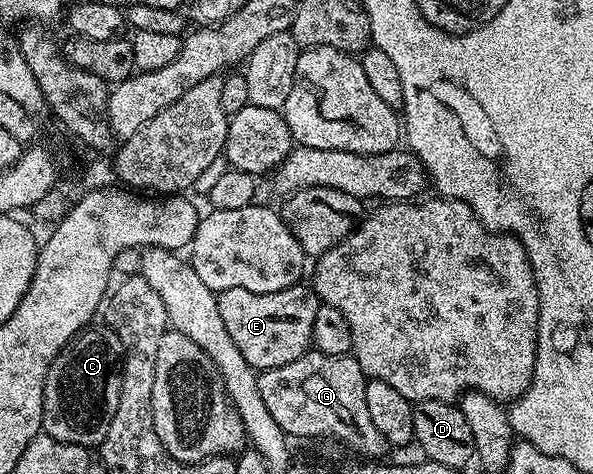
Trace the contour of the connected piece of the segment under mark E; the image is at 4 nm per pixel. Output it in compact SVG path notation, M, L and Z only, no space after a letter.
M296 286L273 294L253 294L253 290L225 290L218 293L221 322L241 350L245 362L256 370L266 370L297 362L312 347L313 318L321 303L310 287Z

